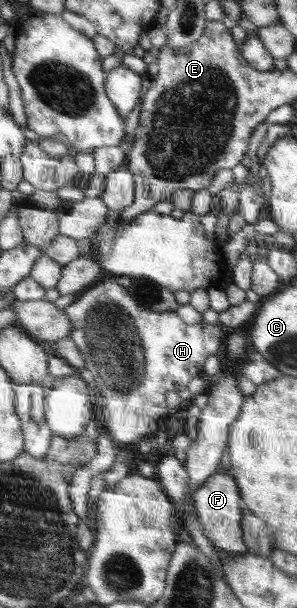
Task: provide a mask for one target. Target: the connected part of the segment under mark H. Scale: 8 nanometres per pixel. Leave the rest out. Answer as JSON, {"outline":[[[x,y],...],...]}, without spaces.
{"outline":[[[114,278],[94,283],[81,292],[64,312],[71,323],[69,337],[77,344],[85,358],[85,369],[93,375],[92,388],[97,385],[105,406],[101,410],[100,431],[109,434],[120,446],[145,444],[153,439],[159,418],[170,414],[165,403],[167,391],[179,392],[187,388],[194,377],[203,372],[204,361],[214,354],[225,339],[227,331],[221,326],[197,323],[185,324],[175,312],[155,313],[143,309],[127,288],[115,283]]]}

